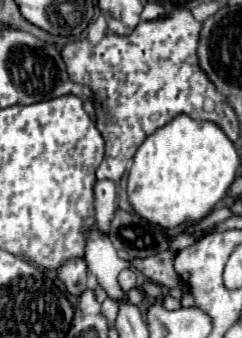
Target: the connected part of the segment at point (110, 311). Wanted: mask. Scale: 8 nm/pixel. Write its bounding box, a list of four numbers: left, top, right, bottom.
[102,298,122,322]

